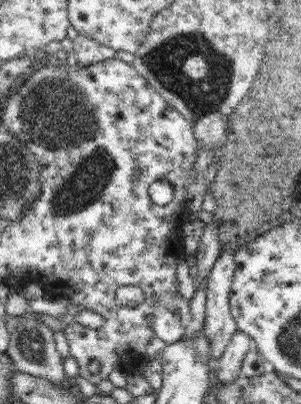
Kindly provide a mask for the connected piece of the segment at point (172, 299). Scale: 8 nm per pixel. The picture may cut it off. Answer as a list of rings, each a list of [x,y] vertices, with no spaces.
[[[176,292],[160,295],[156,300],[152,314],[153,332],[168,345],[175,344],[190,324],[190,302]]]

